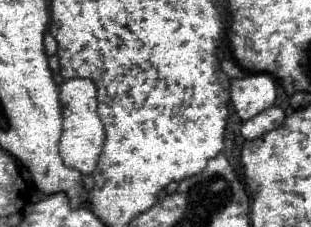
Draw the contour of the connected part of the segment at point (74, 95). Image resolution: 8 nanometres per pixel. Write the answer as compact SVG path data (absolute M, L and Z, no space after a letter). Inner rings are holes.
M69 79L61 85L61 107L63 107L63 133L59 141L59 153L63 163L77 169L81 175L89 175L97 167L105 143L105 129L97 113L97 87L89 79Z

